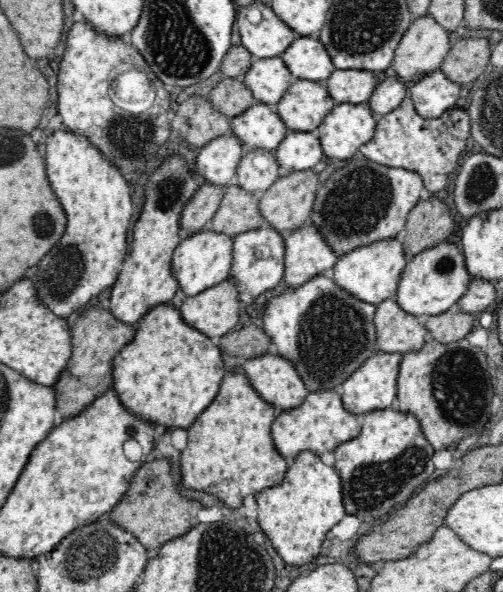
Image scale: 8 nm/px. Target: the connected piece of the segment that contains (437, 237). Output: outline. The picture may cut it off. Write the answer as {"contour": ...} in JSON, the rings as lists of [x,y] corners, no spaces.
{"contour":[[[436,195],[427,201],[419,201],[407,214],[406,235],[403,243],[408,259],[444,243],[452,234],[454,217],[446,203]]]}

